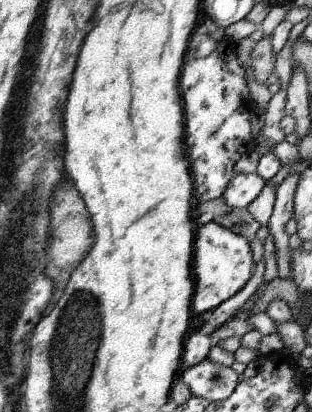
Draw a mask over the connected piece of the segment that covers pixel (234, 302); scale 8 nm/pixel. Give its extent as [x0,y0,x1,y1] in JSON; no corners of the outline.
[212,258,264,332]

